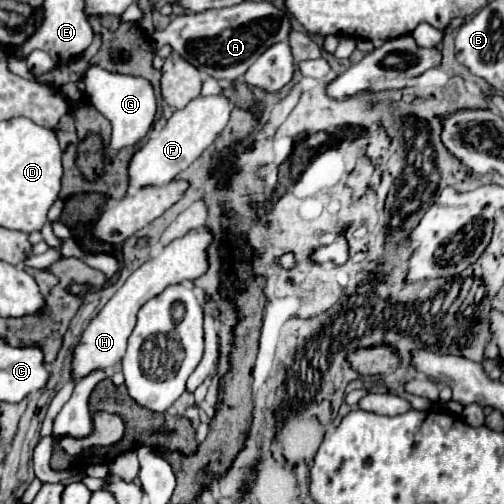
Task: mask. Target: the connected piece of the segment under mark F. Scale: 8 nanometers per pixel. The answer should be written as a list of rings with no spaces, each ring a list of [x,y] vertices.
[[[210,95],[210,97],[196,97],[184,109],[174,111],[172,117],[166,121],[162,131],[152,133],[148,143],[134,153],[130,163],[130,185],[144,187],[144,185],[166,185],[178,173],[182,173],[188,165],[192,165],[206,147],[214,143],[214,139],[222,133],[230,119],[232,103],[224,95]]]

